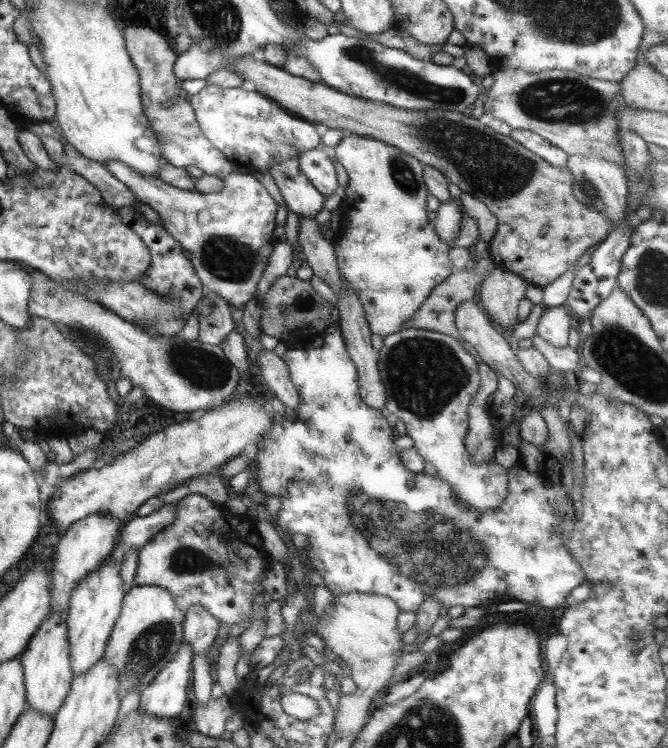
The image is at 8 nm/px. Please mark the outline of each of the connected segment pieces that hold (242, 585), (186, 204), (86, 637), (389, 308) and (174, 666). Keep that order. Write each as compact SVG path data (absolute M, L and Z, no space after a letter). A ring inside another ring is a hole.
M204 491L189 493L174 502L174 521L153 534L138 550L133 586L161 586L171 594L182 614L193 604L209 610L213 618L225 626L249 626L249 612L253 609L253 594L263 594L261 580L269 570L269 557L255 528L256 524L246 515L231 514L224 505L212 504Z
M107 160L103 166L116 180L129 187L137 200L157 212L162 222L161 227L165 228L181 248L190 252L189 262L205 290L215 292L231 307L242 307L248 300L256 297L256 284L265 274L263 270L267 264L267 256L278 240L273 236L277 204L253 176L244 172L231 172L221 178L223 187L219 192L200 193L171 187L156 177L141 177L119 160Z
M111 554L105 556L99 570L93 576L83 576L73 588L67 598L65 610L65 626L67 626L68 652L71 661L71 674L83 674L95 662L104 656L104 649L109 634L121 610L122 600L127 586L121 580L119 566Z
M357 134L342 137L333 150L334 158L341 163L349 177L344 197L339 204L341 216L345 218L347 225L332 239L338 271L347 280L349 288L355 290L370 332L380 337L387 336L397 332L401 324L407 322L423 304L431 289L453 272L454 267L447 257L450 247L439 240L434 226L427 219L427 189L422 180L423 165L419 160L375 138Z
M181 638L175 657L167 662L157 676L145 686L139 695L138 710L153 718L171 718L185 705L185 690L191 676L193 654L191 646Z

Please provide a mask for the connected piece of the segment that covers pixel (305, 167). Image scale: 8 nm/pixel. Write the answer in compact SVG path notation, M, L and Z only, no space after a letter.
M320 147L299 153L297 162L298 170L323 197L327 198L338 187L333 164Z

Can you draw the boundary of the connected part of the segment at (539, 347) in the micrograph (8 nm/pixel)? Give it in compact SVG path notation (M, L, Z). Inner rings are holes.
M537 333L529 339L531 341L531 347L543 357L545 357L545 362L548 362L548 367L553 368L557 372L566 374L573 377L573 372L577 366L582 364L579 356L579 348L572 347L561 347L557 348L551 346L548 342L545 342Z

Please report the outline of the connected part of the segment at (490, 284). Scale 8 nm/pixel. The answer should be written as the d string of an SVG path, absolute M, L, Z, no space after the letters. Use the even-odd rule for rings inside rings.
M493 268L478 284L476 299L485 308L489 320L495 321L501 329L513 331L517 324L517 304L525 298L529 284L504 268Z

